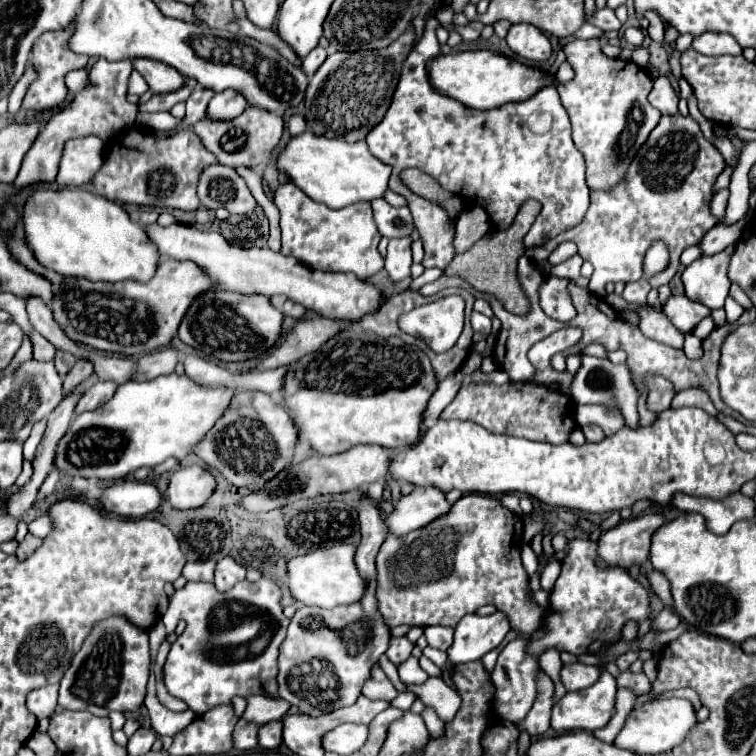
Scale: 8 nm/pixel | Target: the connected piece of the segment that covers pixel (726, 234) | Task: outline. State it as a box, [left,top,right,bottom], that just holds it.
[699,223,741,255]

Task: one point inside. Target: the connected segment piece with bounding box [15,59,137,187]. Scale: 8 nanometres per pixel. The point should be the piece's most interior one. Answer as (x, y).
(101, 109)

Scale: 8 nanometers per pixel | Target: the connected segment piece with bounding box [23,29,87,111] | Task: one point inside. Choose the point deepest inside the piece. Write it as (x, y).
(51, 60)

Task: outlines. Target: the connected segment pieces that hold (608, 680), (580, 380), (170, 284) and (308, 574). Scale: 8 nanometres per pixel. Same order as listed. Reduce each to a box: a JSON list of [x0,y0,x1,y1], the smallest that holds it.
[[551,669,615,733],[571,357,639,427],[49,257,217,355],[287,545,365,609]]

